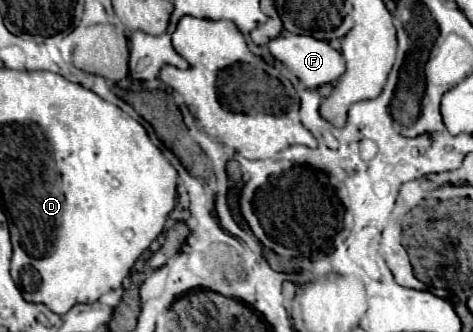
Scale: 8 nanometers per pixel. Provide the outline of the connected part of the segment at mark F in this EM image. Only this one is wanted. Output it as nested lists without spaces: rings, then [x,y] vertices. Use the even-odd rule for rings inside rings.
[[[281,33],[279,37],[269,41],[269,49],[271,49],[271,55],[275,59],[279,59],[283,65],[287,65],[291,69],[291,73],[297,75],[297,79],[307,89],[317,89],[317,87],[321,87],[325,83],[333,83],[345,73],[345,61],[343,61],[341,53],[337,49],[329,47],[325,41],[317,41],[313,37]]]

